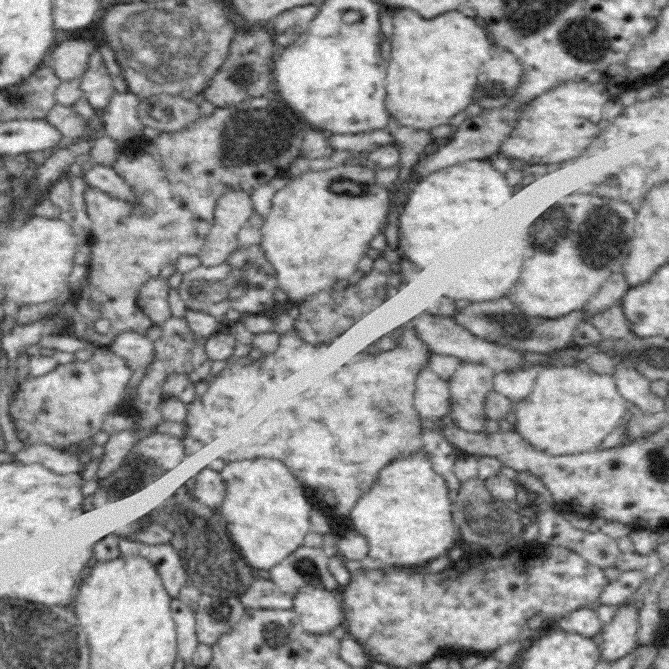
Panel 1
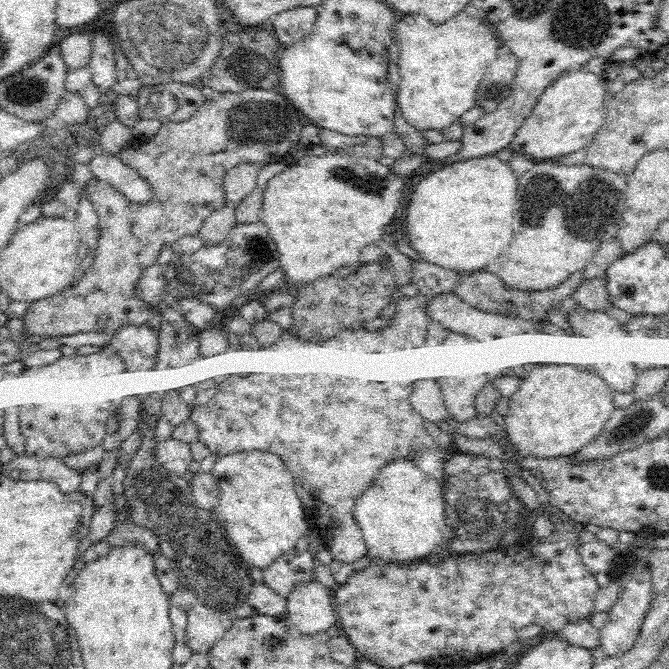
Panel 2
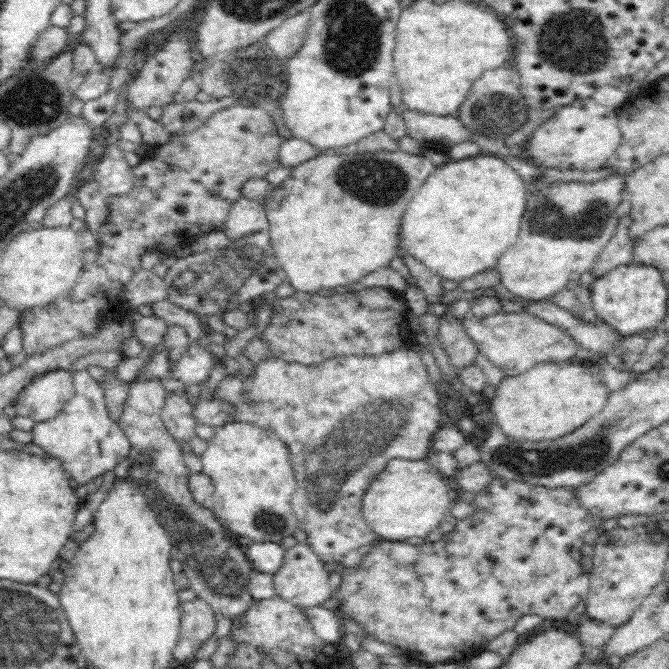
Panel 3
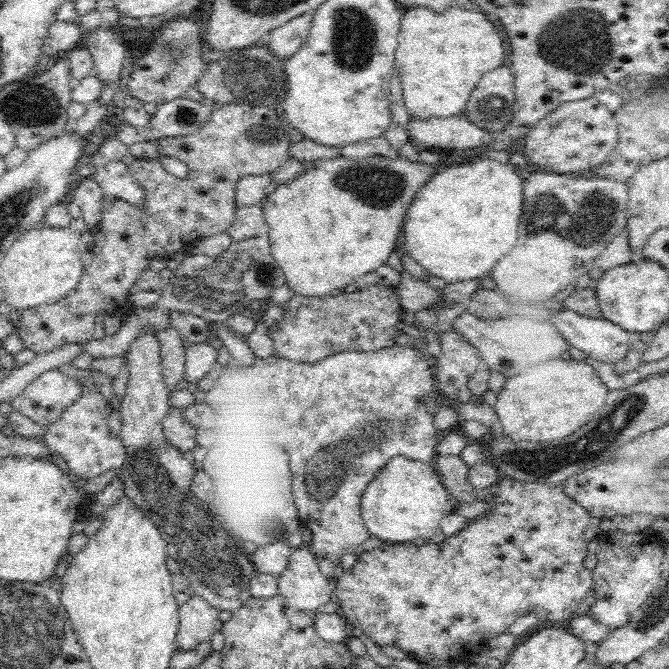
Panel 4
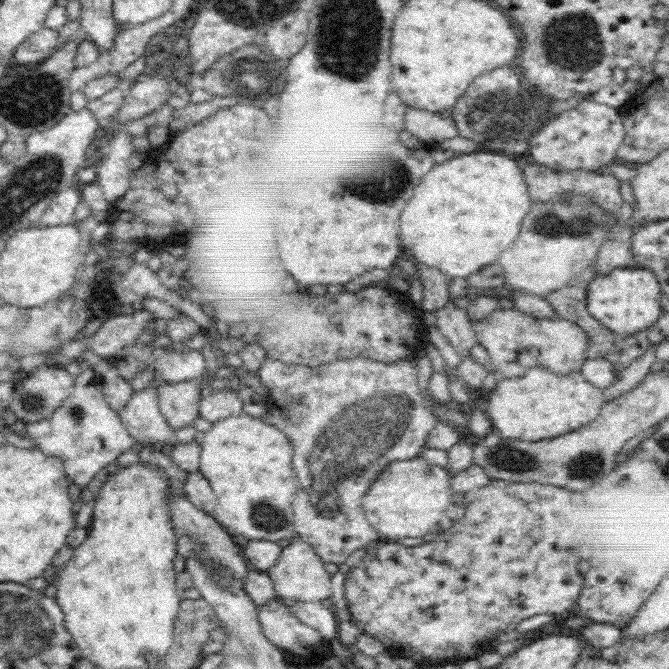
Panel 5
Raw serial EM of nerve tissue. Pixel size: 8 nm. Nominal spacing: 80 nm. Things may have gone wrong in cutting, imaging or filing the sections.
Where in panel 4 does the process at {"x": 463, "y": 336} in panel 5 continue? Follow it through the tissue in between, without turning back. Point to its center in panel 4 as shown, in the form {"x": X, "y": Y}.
{"x": 458, "y": 360}

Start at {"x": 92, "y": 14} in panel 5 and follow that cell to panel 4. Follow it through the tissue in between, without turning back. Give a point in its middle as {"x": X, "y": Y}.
{"x": 108, "y": 50}

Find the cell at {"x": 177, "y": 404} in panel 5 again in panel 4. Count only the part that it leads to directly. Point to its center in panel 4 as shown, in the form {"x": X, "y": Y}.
{"x": 180, "y": 433}

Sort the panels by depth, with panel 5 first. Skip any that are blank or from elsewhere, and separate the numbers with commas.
5, 3, 4, 2, 1

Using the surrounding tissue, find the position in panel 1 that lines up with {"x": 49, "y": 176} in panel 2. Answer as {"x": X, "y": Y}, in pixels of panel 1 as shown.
{"x": 44, "y": 179}

